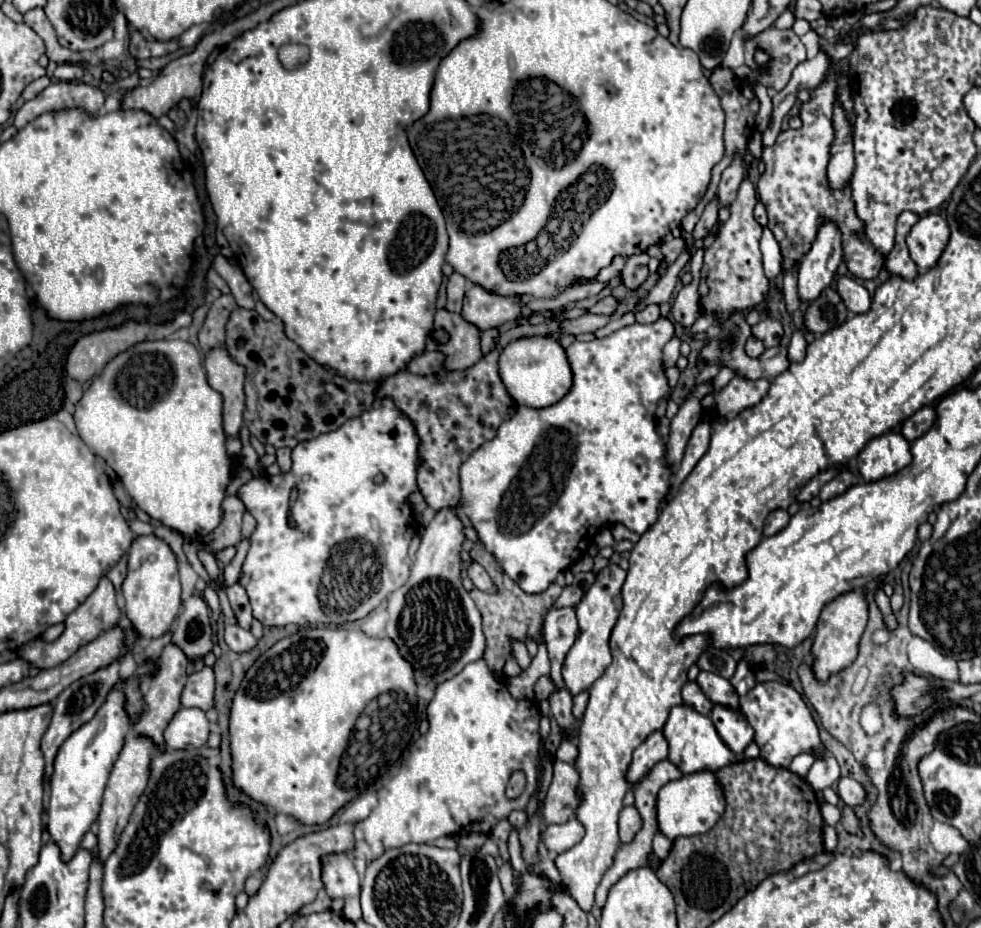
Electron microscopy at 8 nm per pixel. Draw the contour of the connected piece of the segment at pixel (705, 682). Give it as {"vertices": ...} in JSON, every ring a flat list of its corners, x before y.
{"vertices":[[700,672,696,682,700,684,702,692,714,702,714,704,722,704,722,706,728,706,728,708,734,708,738,710,738,704,740,704,740,698,738,694,734,692,734,686,722,678,720,674,714,674,714,672]]}

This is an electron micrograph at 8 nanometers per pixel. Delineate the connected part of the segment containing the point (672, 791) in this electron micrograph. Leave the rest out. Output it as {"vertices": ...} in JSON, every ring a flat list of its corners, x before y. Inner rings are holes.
{"vertices":[[700,770,694,774,686,774,678,780,668,782,658,794,658,826,660,832,670,840,678,836,696,836,708,832,726,810,726,802,722,800,722,784,718,784,714,770]]}

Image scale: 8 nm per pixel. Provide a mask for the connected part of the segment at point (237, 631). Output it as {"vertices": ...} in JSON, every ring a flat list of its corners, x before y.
{"vertices":[[226,624,224,630,224,640,234,652,248,652,256,646,258,640,252,635,250,630,240,628,238,624]]}

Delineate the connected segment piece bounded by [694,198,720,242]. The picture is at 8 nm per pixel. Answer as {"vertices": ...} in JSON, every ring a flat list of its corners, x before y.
{"vertices":[[714,198,714,200,706,206,704,214,700,216,700,220,698,220,696,228,694,228,694,238,696,238,696,242,700,242,702,238,706,238,706,236,716,228,716,224,718,224,718,208,720,208,718,198]]}

